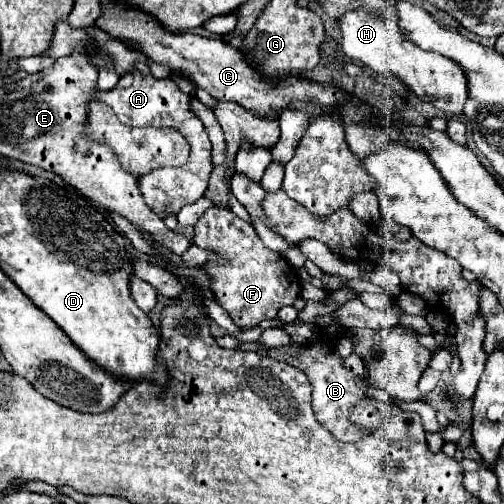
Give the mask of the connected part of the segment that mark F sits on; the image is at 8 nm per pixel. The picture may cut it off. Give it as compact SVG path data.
M208 209L194 225L192 241L210 251L204 269L210 277L214 299L226 309L236 327L252 329L262 319L274 319L280 307L292 305L300 296L301 281L294 267L284 261L282 255L270 251L260 241L254 227L236 217L230 209Z

